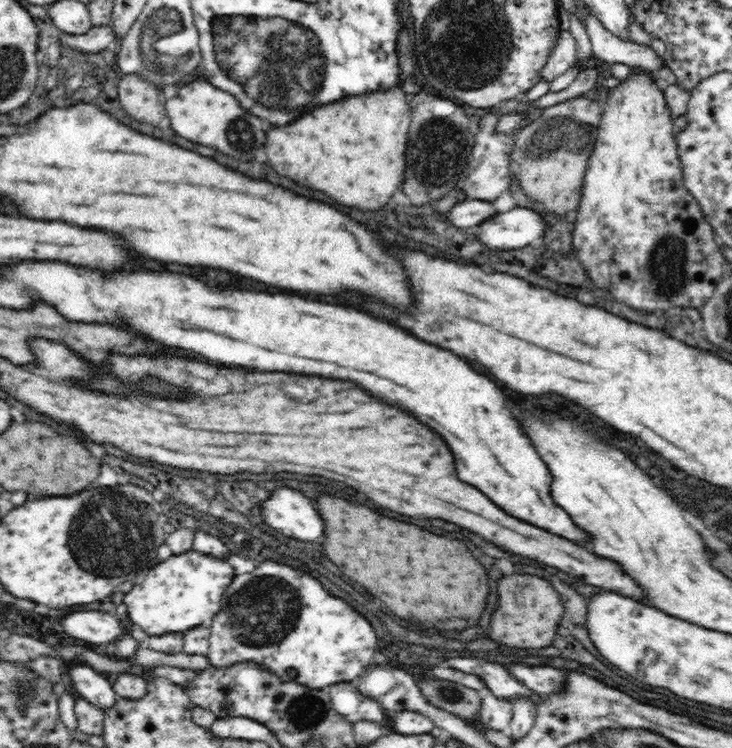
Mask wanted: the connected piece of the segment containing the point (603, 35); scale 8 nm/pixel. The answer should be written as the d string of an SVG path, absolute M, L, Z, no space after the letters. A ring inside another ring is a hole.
M592 13L580 16L585 30L592 43L592 57L601 59L610 65L618 62L644 71L660 70L664 67L664 60L656 55L651 46L624 42L619 36L606 30L606 27Z

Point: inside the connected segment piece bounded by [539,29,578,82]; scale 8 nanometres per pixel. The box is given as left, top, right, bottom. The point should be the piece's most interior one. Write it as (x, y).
(563, 56)

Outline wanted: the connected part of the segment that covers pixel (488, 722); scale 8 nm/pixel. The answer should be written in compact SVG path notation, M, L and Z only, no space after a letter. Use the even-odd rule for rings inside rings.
M488 687L479 690L478 695L480 695L480 699L482 699L478 716L482 728L484 728L484 730L495 730L496 732L507 731L513 715L513 703L503 698L496 698L496 696L492 694L492 691L488 690Z

